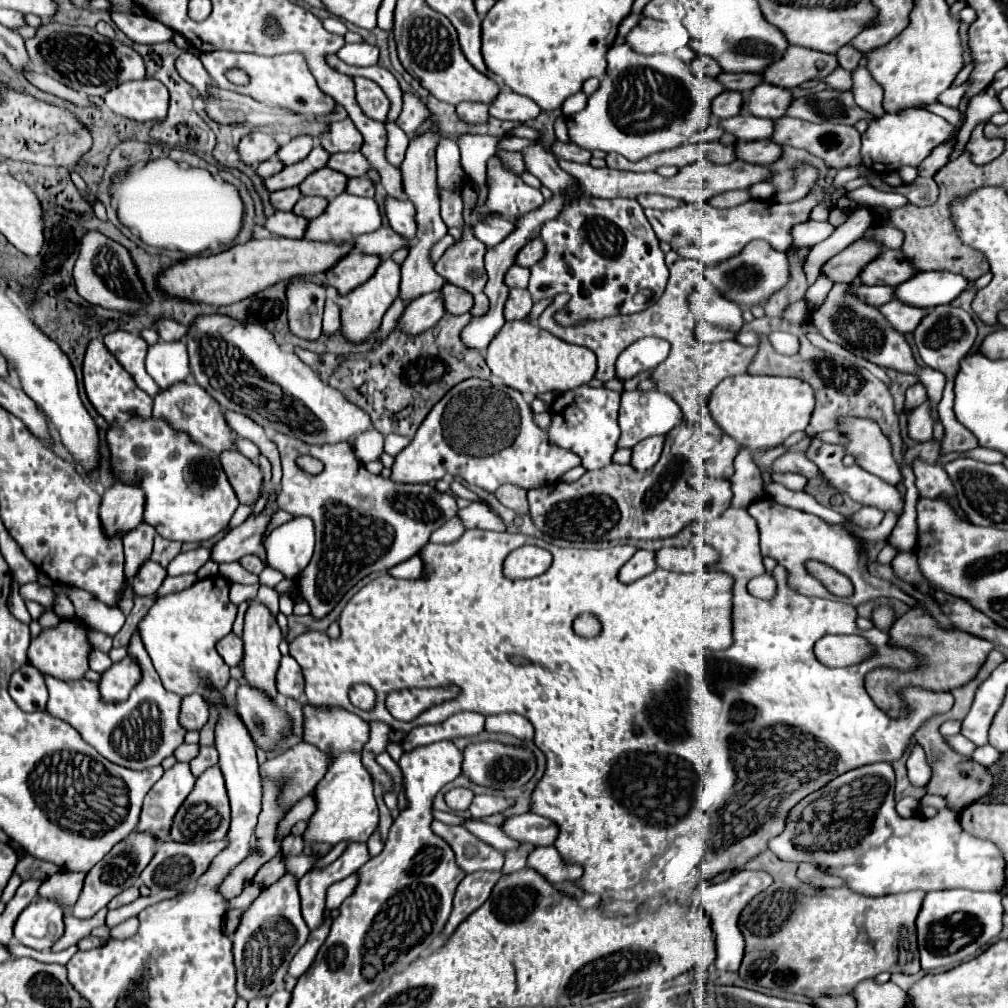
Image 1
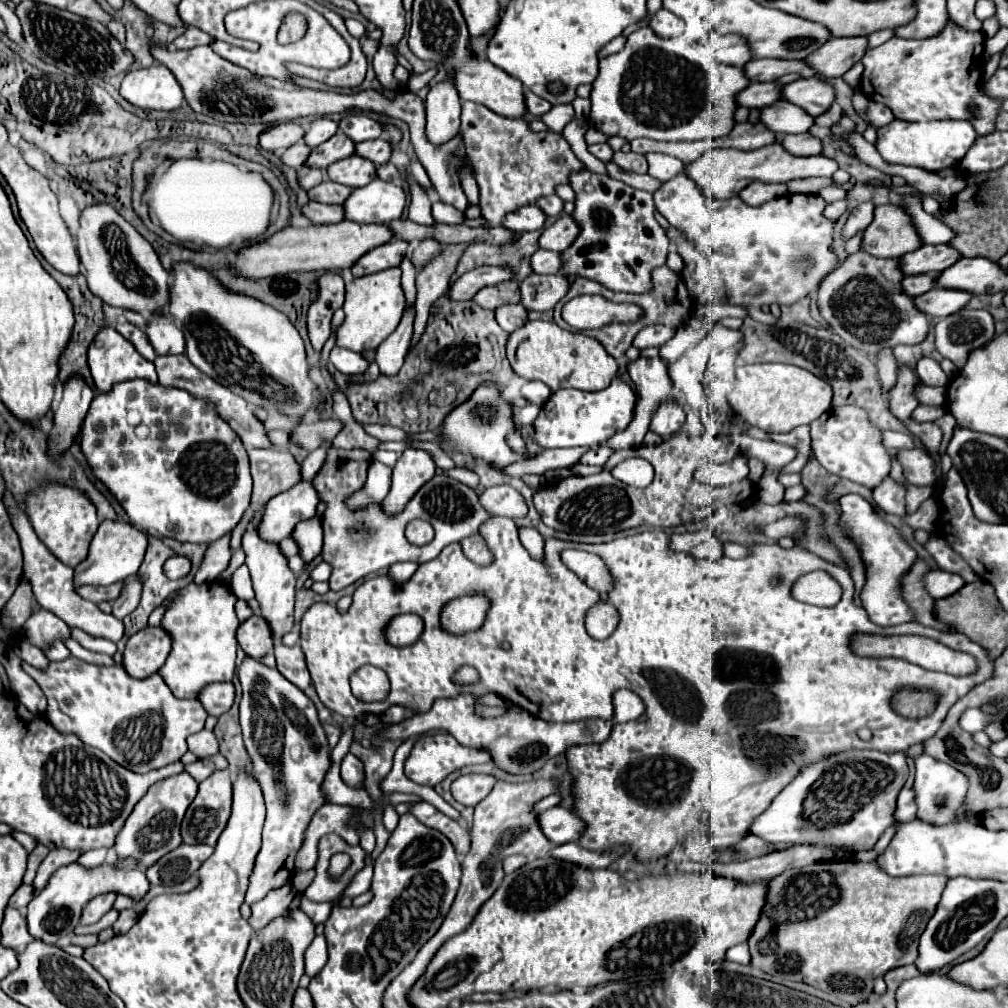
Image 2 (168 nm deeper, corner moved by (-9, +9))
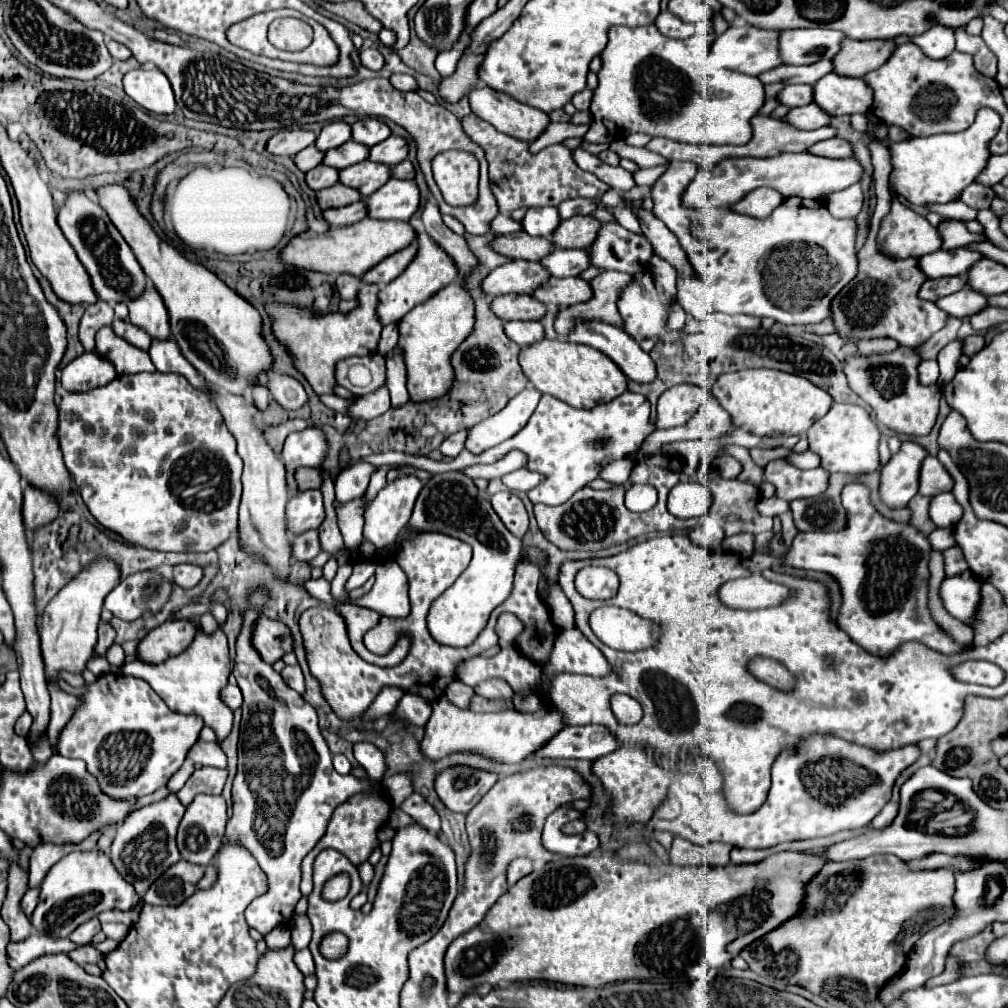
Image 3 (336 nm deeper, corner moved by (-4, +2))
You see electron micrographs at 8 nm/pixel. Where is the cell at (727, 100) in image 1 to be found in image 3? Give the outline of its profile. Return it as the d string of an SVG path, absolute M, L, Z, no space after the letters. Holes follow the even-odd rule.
M786 86L780 94L778 100L788 106L806 106L814 102L814 88L812 86Z

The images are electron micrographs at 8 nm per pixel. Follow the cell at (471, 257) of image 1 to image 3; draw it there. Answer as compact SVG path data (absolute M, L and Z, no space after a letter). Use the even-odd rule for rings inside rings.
M506 322L504 330L506 330L506 336L512 338L522 348L532 346L534 342L544 338L544 328L540 322Z

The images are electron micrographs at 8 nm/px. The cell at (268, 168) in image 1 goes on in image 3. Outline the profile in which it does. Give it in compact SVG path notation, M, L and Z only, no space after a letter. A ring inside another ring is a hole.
M310 146L310 148L302 150L302 152L298 152L294 160L296 160L296 166L298 166L300 170L308 172L308 170L316 168L316 166L324 160L324 152L320 152L316 146Z

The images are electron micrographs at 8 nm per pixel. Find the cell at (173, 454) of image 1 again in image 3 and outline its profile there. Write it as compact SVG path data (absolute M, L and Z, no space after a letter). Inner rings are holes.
M140 372L140 374L124 374L108 382L106 386L98 386L88 392L64 392L58 402L58 444L64 454L64 464L74 476L76 488L82 494L82 500L86 502L90 514L106 528L122 536L128 544L150 548L150 550L162 550L162 552L210 552L218 548L222 542L230 538L238 530L238 504L242 494L242 460L236 452L236 442L230 430L224 424L224 418L220 410L214 406L214 402L208 398L206 392L200 388L194 388L182 374L162 374L162 372Z

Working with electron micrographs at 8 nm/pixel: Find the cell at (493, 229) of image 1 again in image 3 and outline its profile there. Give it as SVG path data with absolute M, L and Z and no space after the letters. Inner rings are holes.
M554 206L530 208L522 220L524 232L534 234L534 236L546 236L546 238L554 234L558 224L560 224L560 214L558 214L558 208Z

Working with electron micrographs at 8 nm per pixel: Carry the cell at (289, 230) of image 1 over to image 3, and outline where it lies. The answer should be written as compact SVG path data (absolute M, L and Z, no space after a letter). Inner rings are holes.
M354 202L342 208L332 208L332 210L324 210L324 218L332 224L332 226L348 226L354 222L360 222L362 218L366 218L368 210L366 210L366 202Z

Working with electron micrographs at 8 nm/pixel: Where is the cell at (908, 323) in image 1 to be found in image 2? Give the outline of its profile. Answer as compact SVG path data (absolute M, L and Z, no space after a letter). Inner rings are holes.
M937 287L937 289L931 289L923 295L913 297L913 303L925 315L945 317L945 315L951 315L951 313L959 311L961 307L965 307L969 299L971 299L971 295L967 291Z

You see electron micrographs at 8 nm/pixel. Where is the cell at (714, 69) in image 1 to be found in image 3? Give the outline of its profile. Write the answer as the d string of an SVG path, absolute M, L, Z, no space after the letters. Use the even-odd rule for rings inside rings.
M732 24L722 36L716 38L710 54L722 68L742 72L748 76L760 76L762 72L782 66L780 30L764 30L764 28L758 28L752 24Z

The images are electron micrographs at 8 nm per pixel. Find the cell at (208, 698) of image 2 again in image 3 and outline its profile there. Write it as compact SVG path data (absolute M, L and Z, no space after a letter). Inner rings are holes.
M228 684L224 690L222 690L222 700L232 708L232 710L236 710L236 708L240 708L242 706L242 692L240 692L240 688L234 684Z

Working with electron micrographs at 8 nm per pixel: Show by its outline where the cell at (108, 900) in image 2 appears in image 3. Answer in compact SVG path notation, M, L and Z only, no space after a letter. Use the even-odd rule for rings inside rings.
M92 918L90 922L86 922L86 924L78 926L78 930L74 930L74 932L70 934L70 940L72 940L76 946L86 946L86 944L90 944L92 936L98 934L98 932L100 932L100 922L98 922L98 918Z

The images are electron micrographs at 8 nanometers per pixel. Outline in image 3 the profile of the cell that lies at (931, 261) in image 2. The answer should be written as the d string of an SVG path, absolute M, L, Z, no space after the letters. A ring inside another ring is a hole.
M956 248L956 250L938 250L936 254L926 254L920 258L922 272L926 272L930 278L942 278L942 276L958 276L966 274L974 262L982 260L984 256L970 248Z

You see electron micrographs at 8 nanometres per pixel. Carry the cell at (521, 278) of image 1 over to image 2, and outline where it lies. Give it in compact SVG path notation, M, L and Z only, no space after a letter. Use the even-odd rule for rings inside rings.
M535 251L531 255L531 269L533 273L539 273L539 275L551 275L551 273L557 273L561 267L559 263L559 253L555 251Z

